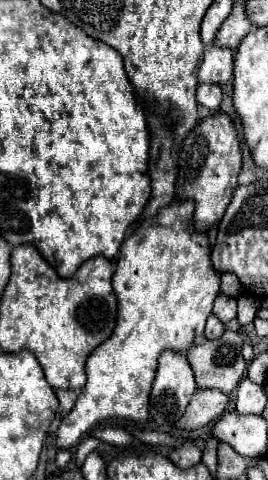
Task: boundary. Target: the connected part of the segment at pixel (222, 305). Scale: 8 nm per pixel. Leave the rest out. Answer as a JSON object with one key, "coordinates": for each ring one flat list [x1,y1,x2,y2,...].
{"coordinates":[[220,293,220,295,216,297,216,301,214,301,214,311,212,311,212,313,214,313,222,323,228,323,230,319,236,317,236,307,238,307,238,303,236,303,234,297,228,297,228,295]]}

